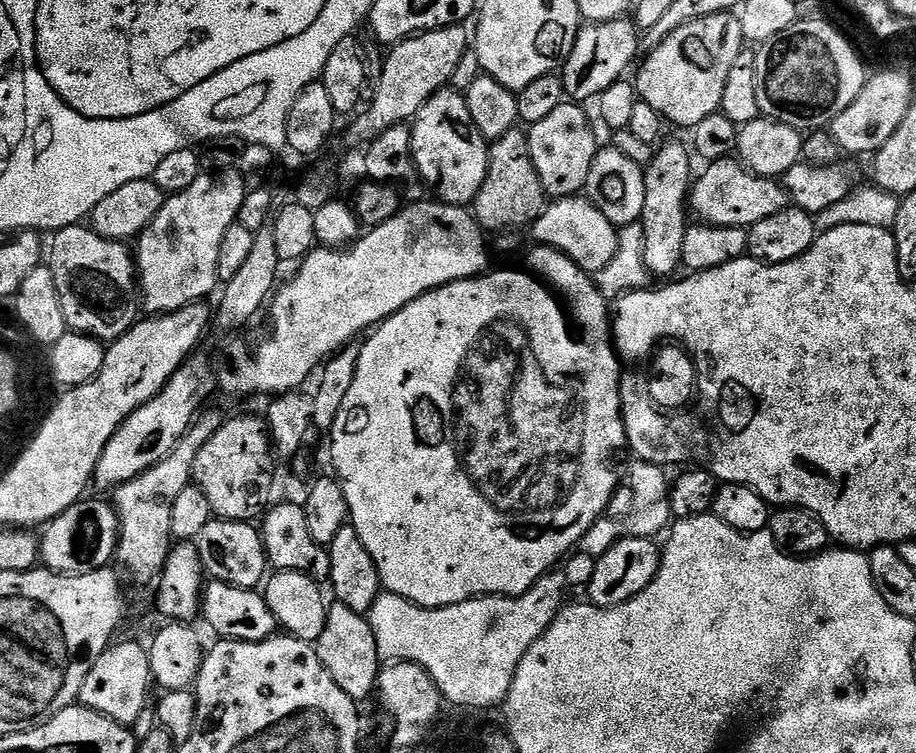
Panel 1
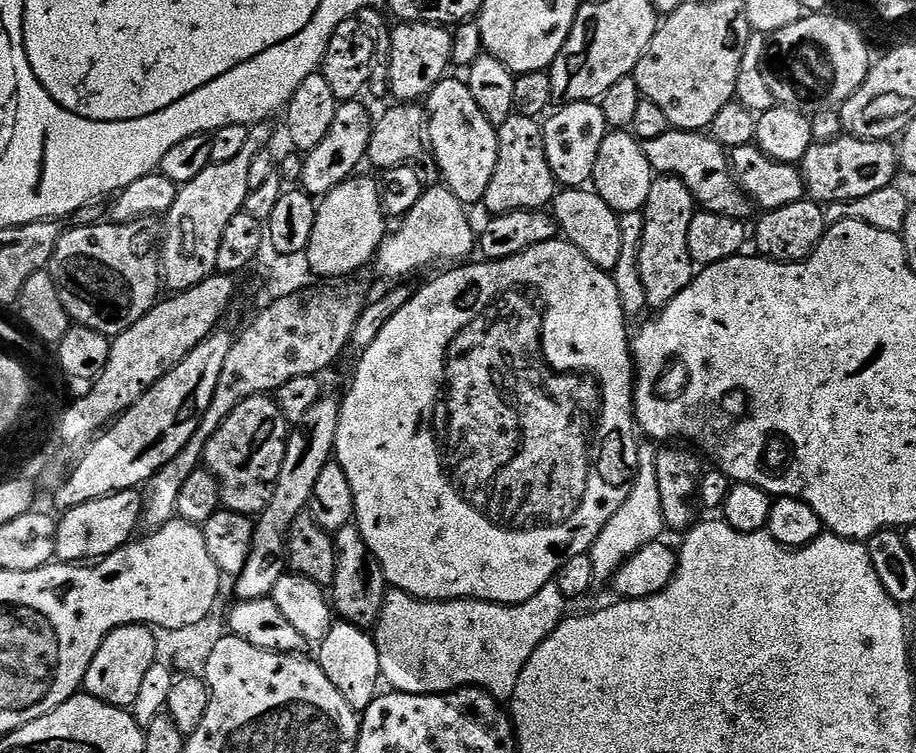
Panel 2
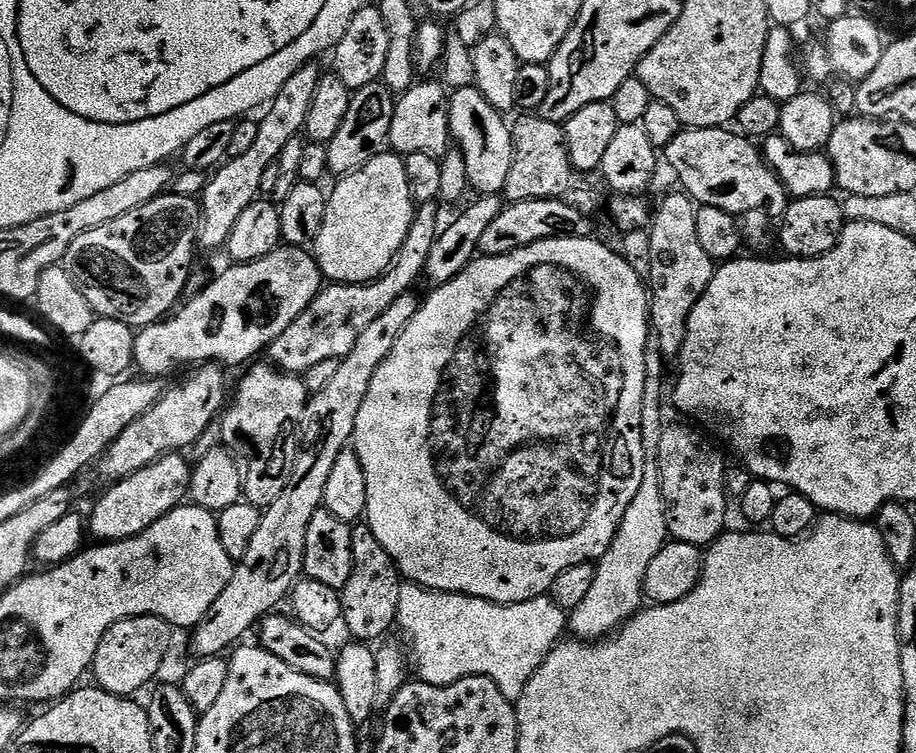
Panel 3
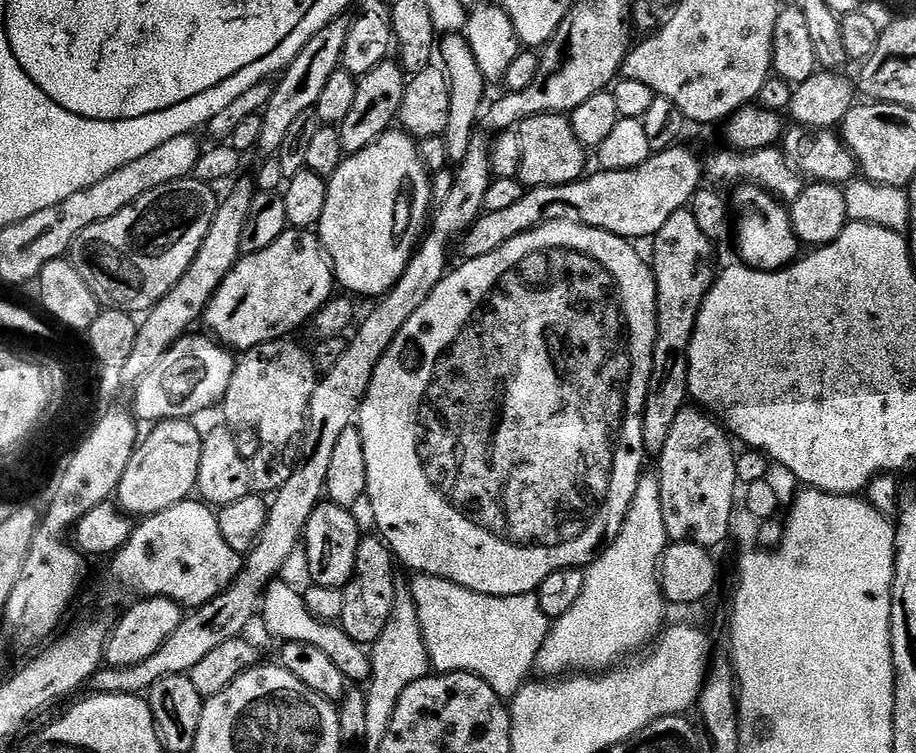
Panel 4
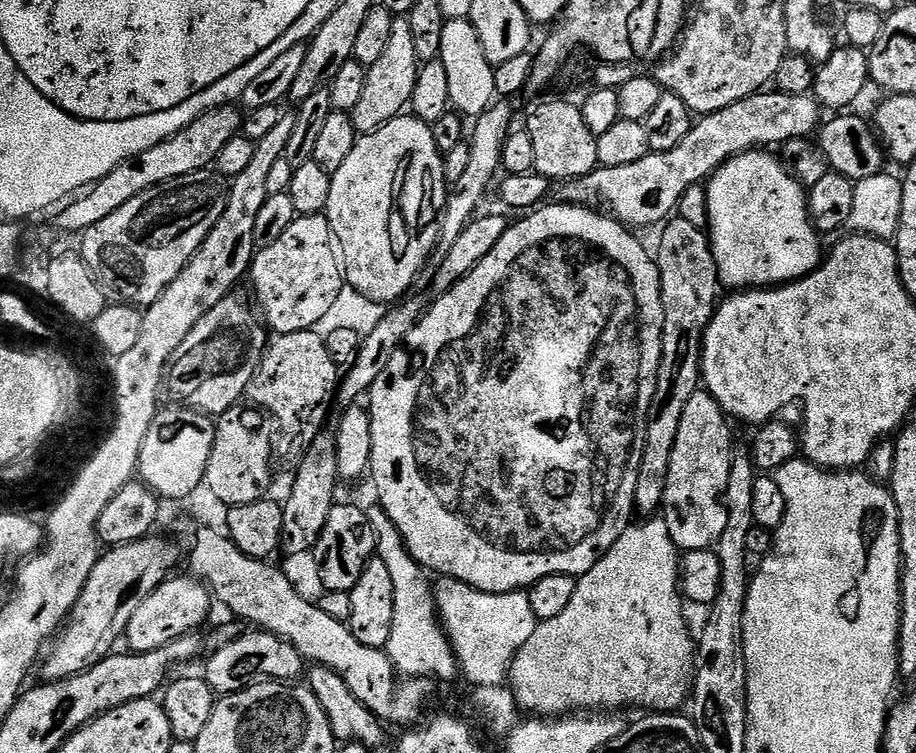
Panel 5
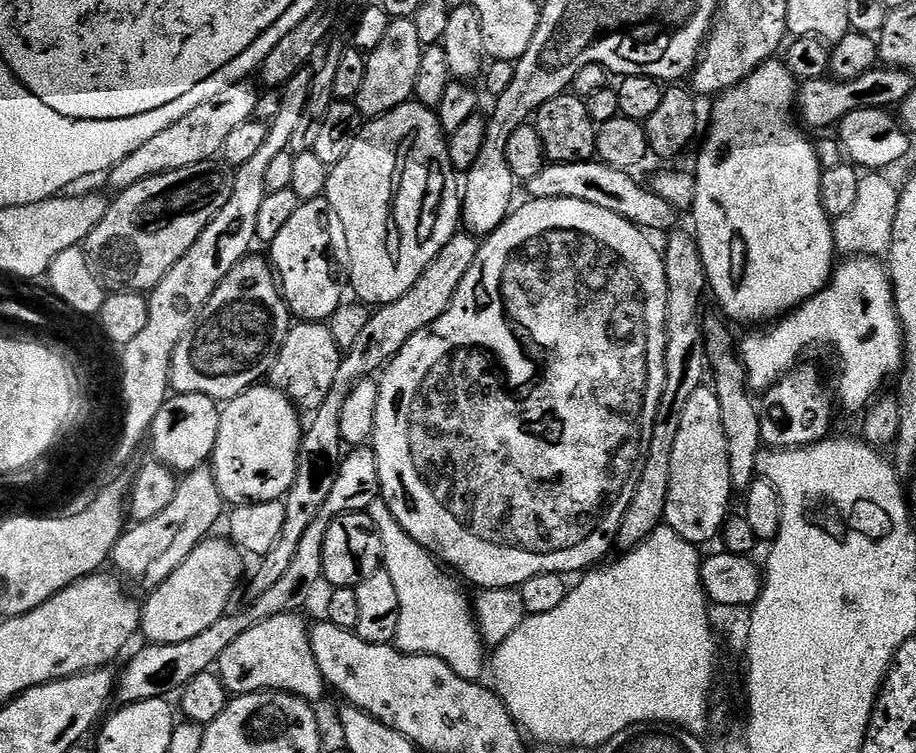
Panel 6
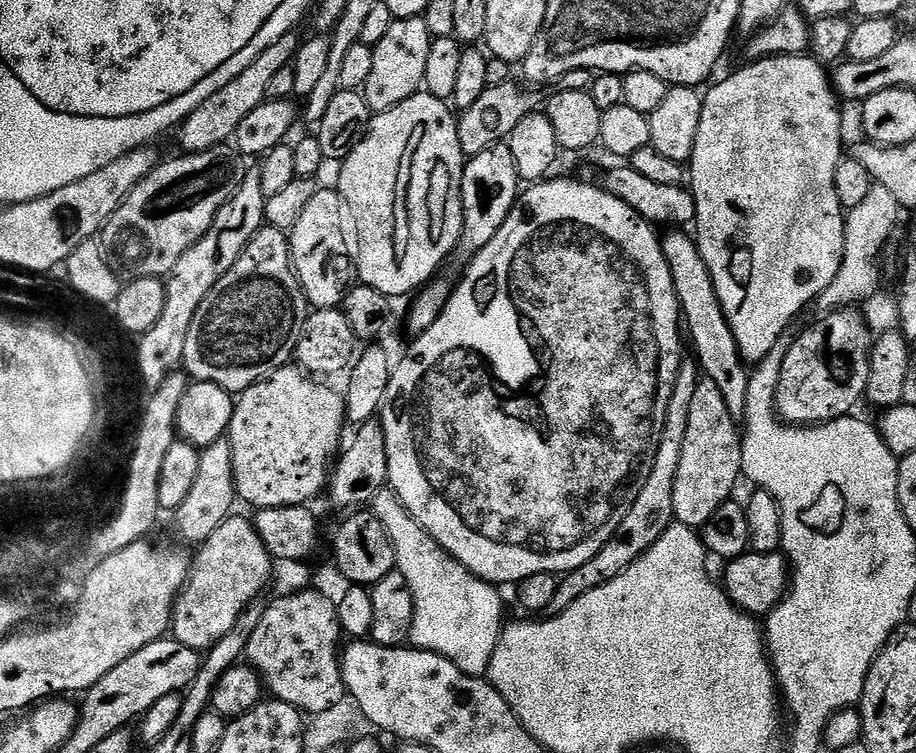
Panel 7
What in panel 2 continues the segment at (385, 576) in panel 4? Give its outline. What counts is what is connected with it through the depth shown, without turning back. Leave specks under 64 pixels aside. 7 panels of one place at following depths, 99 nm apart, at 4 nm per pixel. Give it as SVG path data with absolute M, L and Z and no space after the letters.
M352 524L340 528L334 539L336 576L332 585L332 601L335 613L349 624L356 624L365 630L371 629L380 619L384 596L390 591L390 585L384 578L378 558L374 558L370 546L366 546L359 528Z

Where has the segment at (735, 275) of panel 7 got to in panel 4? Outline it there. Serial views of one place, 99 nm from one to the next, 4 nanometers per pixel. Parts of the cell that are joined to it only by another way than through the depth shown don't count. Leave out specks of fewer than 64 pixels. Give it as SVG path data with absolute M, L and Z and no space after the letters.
M741 186L735 189L734 196L734 241L740 251L739 259L747 267L761 268L764 272L787 268L797 259L796 251L802 248L792 229L788 208L775 196L755 186Z

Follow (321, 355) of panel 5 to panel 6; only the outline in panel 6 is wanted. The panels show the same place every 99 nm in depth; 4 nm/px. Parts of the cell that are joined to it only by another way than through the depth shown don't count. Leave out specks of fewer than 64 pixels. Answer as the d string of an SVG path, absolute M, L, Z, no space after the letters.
M296 322L288 332L288 338L280 351L280 359L272 367L270 380L292 399L293 404L301 409L315 410L326 402L334 386L334 378L338 378L341 359L342 349L327 323Z

